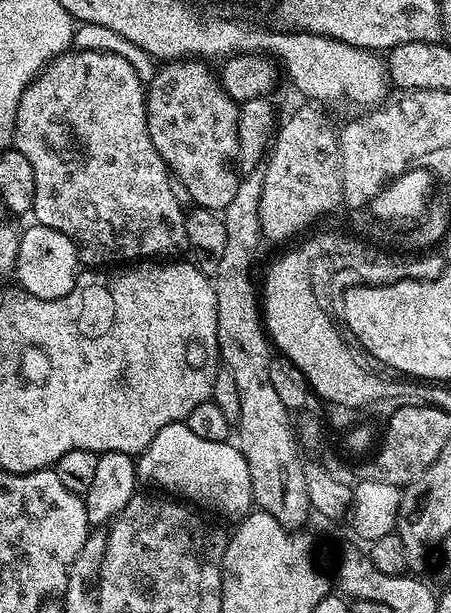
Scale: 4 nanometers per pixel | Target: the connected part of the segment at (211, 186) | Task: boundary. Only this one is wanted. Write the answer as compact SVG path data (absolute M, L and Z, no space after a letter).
M200 59L169 61L161 64L156 75L146 89L148 103L148 130L150 139L162 155L171 176L180 181L190 191L191 204L201 209L223 211L234 199L234 191L238 191L241 174L233 164L238 155L238 115L240 106L232 100L230 94L220 85L219 76L207 69Z

